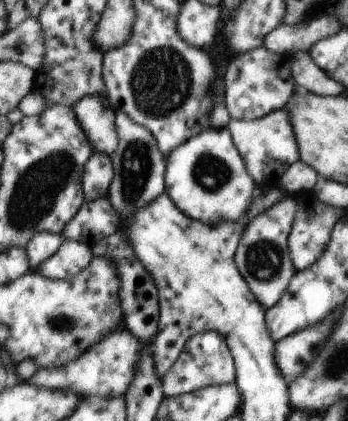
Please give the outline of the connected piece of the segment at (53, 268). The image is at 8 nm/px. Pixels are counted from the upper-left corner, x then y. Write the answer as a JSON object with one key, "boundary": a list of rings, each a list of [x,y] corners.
{"boundary":[[[63,238],[58,251],[36,269],[36,272],[48,279],[71,279],[86,269],[94,258],[91,246],[76,240]]]}

